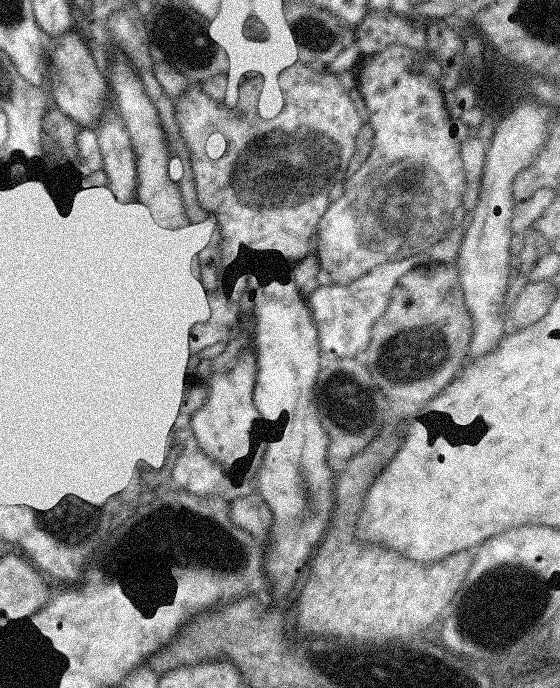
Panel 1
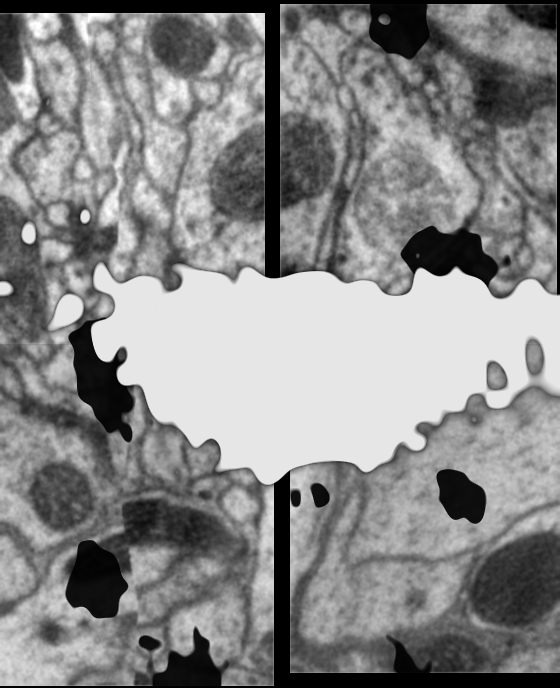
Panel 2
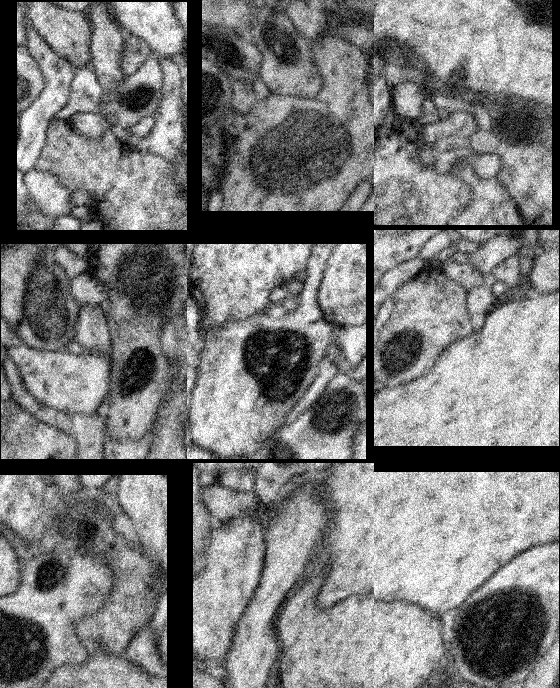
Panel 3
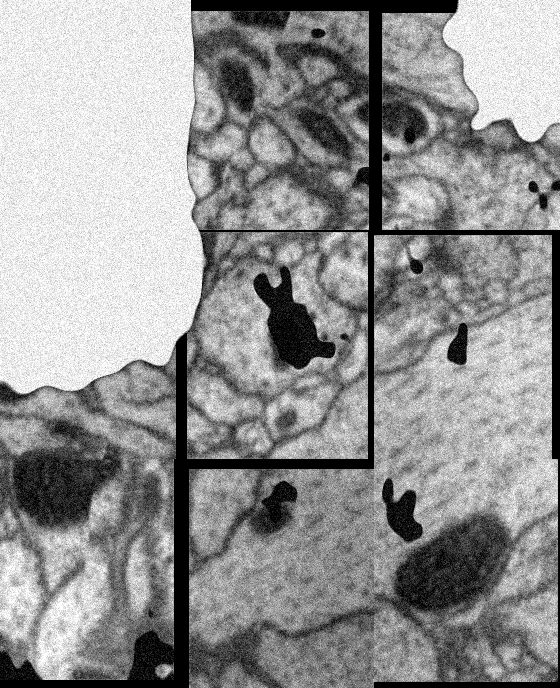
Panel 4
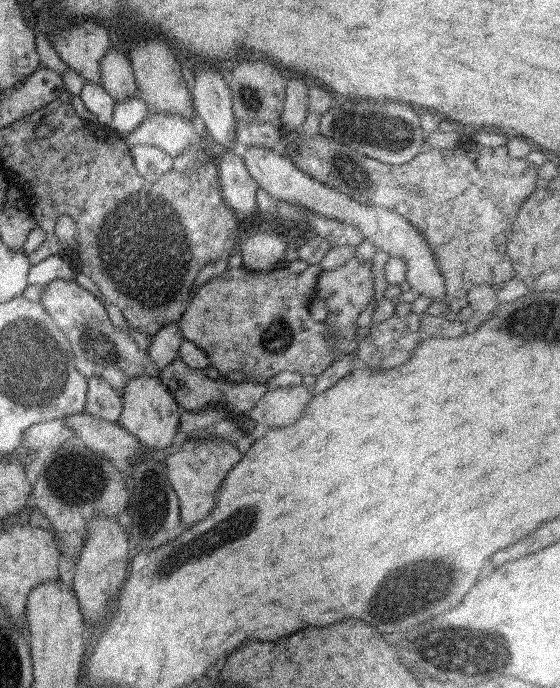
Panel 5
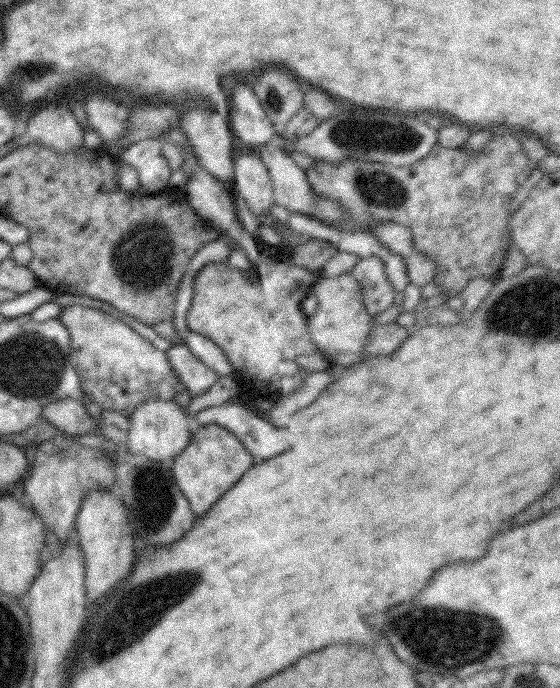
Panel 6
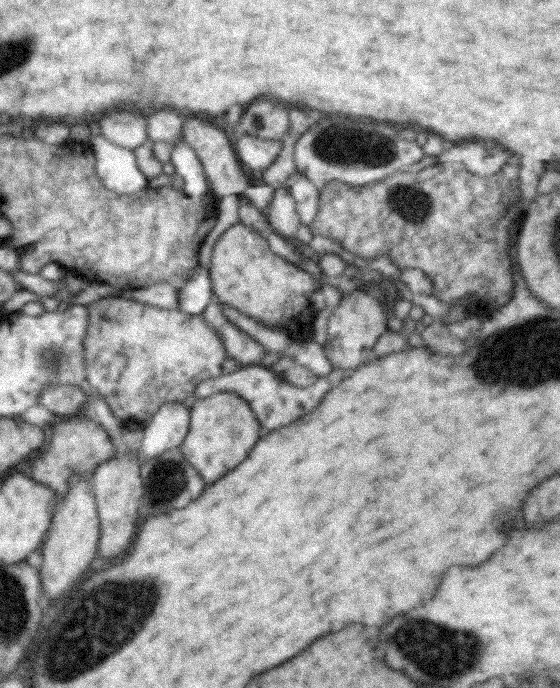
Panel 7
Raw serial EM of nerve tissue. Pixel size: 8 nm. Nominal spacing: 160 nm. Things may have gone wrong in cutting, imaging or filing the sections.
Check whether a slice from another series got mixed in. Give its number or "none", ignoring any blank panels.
none

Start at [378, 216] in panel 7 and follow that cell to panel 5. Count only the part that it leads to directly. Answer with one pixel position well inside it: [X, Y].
[470, 194]

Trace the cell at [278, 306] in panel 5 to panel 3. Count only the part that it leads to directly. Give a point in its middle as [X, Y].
[256, 370]

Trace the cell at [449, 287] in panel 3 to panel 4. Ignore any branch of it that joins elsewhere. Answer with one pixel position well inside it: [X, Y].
[398, 339]

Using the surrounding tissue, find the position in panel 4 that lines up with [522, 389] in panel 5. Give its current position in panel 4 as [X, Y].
[518, 374]

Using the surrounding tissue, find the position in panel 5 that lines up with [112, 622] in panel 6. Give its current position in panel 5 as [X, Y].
[108, 605]

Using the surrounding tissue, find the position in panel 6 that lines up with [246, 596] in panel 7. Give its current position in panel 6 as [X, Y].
[240, 608]

